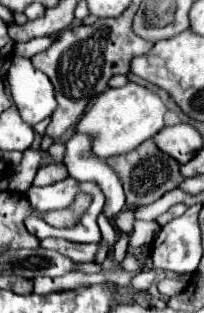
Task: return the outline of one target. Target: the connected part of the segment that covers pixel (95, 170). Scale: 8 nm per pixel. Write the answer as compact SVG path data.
M72 135L70 141L66 143L64 165L74 179L92 179L94 183L100 185L100 189L106 195L104 215L112 223L116 219L116 215L122 211L124 201L126 201L122 183L118 181L118 175L114 173L112 167L104 165L98 159L82 157L84 151L90 151L90 137L88 135Z

